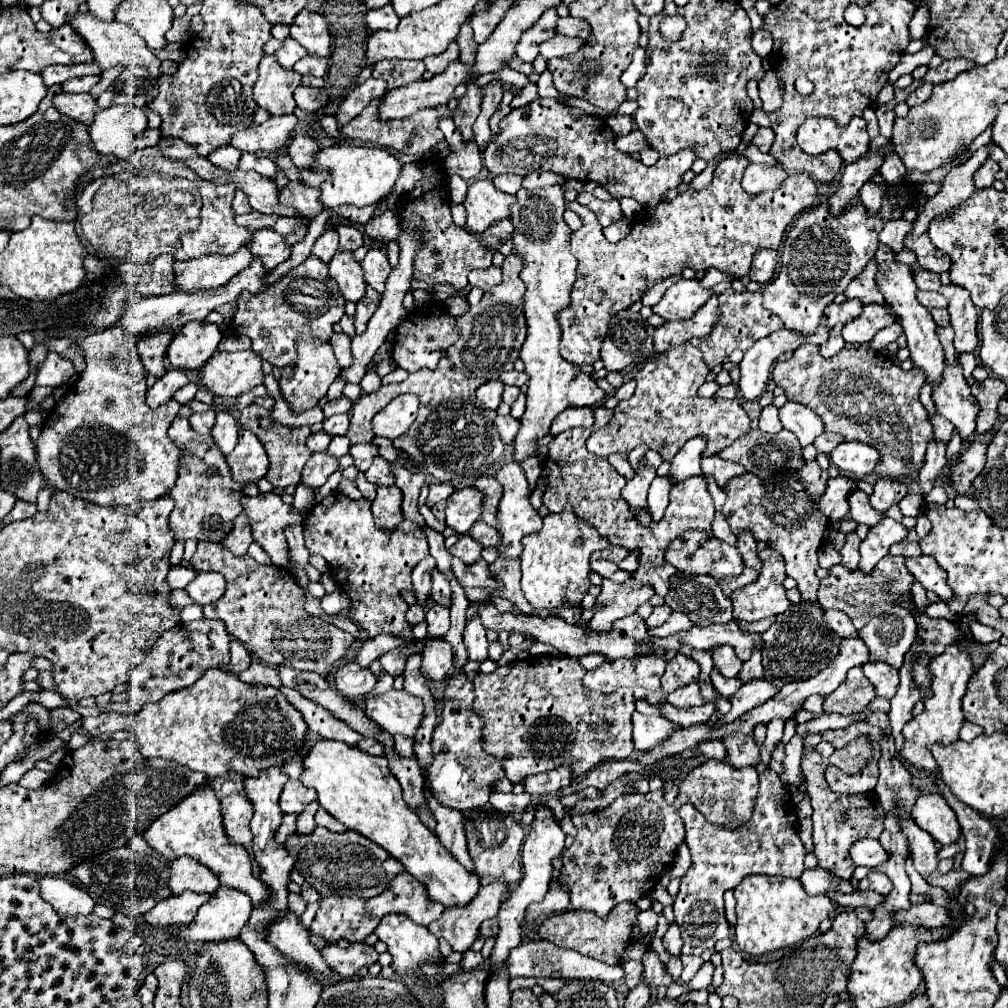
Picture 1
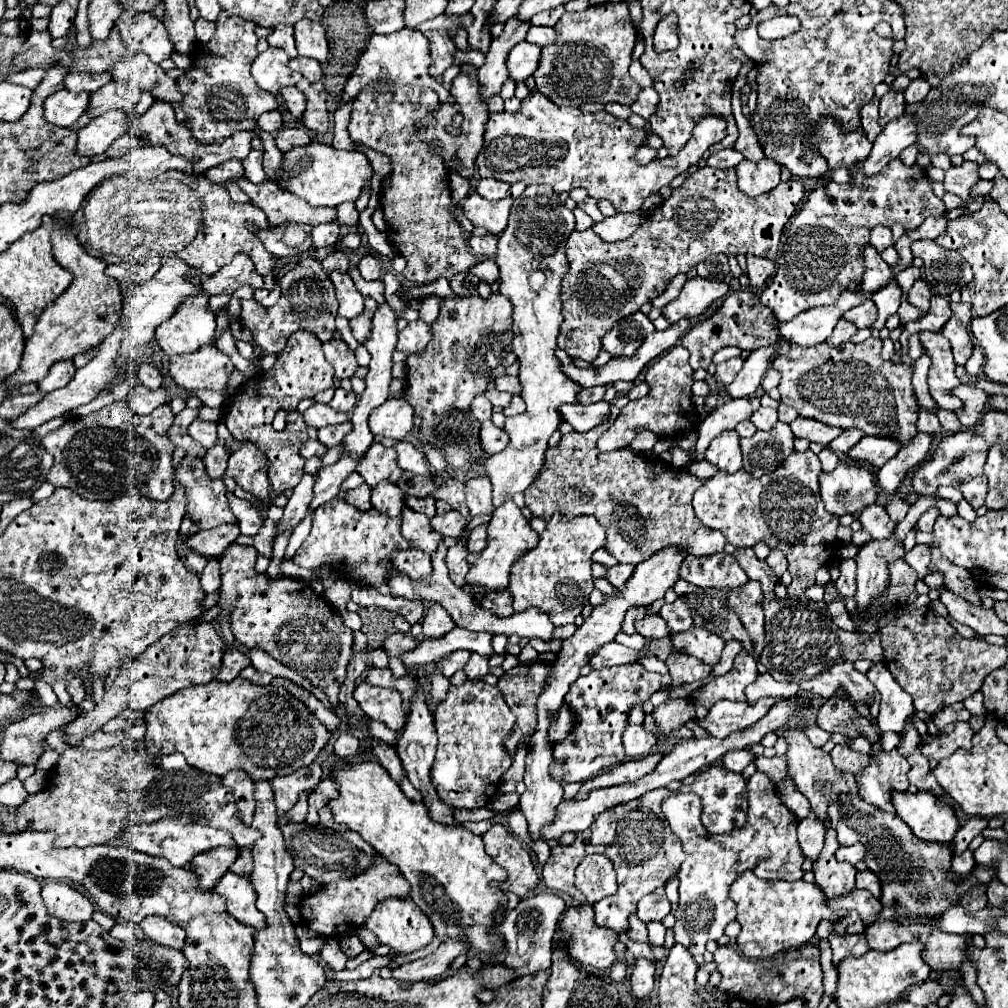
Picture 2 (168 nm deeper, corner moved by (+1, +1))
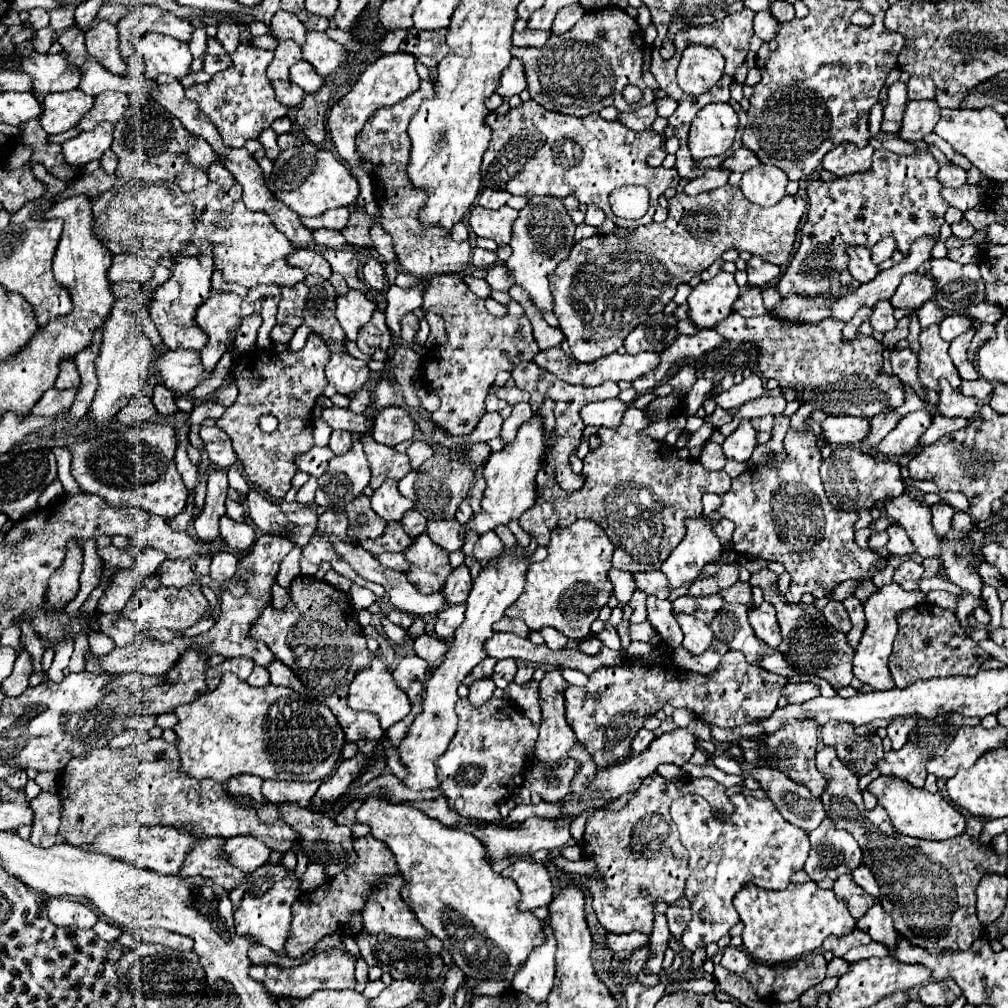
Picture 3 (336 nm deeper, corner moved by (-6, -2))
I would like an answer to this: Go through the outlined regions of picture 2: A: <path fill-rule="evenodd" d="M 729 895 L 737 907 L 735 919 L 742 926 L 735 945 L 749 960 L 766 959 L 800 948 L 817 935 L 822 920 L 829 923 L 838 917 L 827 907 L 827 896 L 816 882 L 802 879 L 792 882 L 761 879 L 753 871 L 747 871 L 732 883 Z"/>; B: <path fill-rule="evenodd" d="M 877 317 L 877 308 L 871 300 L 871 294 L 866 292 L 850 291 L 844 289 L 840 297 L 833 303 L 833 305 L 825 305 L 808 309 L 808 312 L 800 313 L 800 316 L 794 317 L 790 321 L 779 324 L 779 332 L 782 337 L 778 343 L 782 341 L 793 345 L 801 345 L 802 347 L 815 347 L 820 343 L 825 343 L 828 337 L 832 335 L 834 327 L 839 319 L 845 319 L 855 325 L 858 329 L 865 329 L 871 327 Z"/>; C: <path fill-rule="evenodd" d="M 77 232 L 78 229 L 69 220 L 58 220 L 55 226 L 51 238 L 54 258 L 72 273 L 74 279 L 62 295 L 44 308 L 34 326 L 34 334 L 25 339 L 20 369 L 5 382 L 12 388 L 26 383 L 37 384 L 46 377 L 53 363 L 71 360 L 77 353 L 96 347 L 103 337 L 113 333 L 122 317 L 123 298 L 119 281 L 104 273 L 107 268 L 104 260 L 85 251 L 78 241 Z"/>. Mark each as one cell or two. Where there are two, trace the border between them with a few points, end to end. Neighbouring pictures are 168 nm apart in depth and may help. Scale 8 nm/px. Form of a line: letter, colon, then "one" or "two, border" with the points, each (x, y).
A: one
B: two, border (870, 298), (868, 297), (852, 306), (841, 317)
C: one

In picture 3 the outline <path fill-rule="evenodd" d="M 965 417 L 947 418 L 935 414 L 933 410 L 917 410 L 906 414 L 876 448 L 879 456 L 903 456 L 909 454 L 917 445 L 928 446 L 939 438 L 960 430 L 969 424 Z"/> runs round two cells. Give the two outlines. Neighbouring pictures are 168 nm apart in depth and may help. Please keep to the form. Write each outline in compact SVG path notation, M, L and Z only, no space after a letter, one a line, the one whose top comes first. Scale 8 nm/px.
M917 410L906 414L876 448L879 456L903 456L909 454L919 444L922 434L932 424L935 412L933 410Z
M938 414L934 415L932 424L929 425L927 431L925 431L921 439L919 439L919 445L928 446L938 442L939 438L950 434L953 431L960 430L964 426L969 424L970 419L965 417L947 418Z

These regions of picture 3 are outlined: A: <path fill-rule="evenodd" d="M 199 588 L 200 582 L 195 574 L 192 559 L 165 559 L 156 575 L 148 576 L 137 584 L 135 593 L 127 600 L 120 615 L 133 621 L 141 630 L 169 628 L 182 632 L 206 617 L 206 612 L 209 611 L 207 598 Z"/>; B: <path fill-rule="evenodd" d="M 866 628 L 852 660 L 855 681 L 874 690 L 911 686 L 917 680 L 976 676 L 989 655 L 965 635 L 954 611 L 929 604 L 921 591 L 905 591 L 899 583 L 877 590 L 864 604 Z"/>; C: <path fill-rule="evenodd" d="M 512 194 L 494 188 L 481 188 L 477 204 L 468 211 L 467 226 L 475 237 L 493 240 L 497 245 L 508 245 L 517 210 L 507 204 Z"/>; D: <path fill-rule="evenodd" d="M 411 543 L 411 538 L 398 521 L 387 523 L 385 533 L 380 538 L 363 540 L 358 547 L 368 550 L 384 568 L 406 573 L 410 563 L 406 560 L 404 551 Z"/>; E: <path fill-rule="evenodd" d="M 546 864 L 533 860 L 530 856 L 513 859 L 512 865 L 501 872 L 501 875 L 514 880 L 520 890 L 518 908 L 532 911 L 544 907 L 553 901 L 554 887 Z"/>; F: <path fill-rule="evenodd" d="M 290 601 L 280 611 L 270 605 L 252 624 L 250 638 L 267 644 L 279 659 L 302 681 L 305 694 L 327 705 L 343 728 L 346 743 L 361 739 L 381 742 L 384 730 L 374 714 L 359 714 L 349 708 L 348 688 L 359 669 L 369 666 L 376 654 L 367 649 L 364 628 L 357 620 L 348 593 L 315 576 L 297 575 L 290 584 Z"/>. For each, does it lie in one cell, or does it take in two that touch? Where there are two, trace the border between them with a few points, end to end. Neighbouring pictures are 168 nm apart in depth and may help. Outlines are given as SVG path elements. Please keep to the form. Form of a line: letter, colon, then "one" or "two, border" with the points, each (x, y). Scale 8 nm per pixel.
A: two, border (155, 575), (162, 584), (168, 586), (186, 586), (197, 578)
B: two, border (926, 601), (902, 609), (895, 617), (897, 628), (886, 662), (894, 686)
C: two, border (476, 204), (488, 209), (497, 209), (502, 205), (506, 205)
D: two, border (403, 552), (382, 551), (375, 556)
E: one
F: one

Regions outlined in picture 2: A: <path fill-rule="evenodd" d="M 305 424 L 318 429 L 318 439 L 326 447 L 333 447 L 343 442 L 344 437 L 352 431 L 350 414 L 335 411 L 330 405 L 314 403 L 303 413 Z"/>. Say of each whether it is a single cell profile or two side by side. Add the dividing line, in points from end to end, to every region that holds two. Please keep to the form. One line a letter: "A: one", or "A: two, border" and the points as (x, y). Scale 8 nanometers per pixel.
A: two, border (349, 420), (321, 426), (318, 429)

